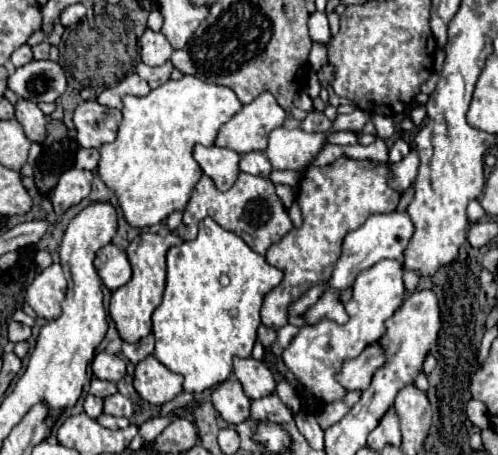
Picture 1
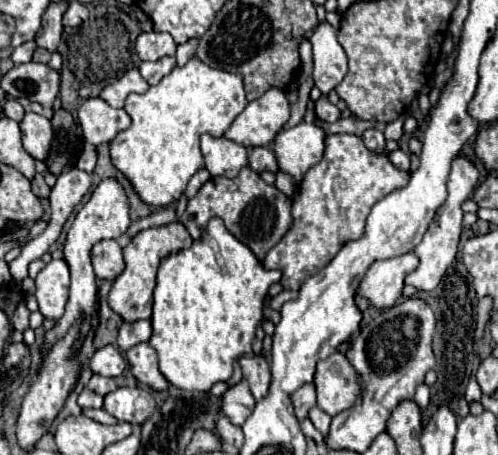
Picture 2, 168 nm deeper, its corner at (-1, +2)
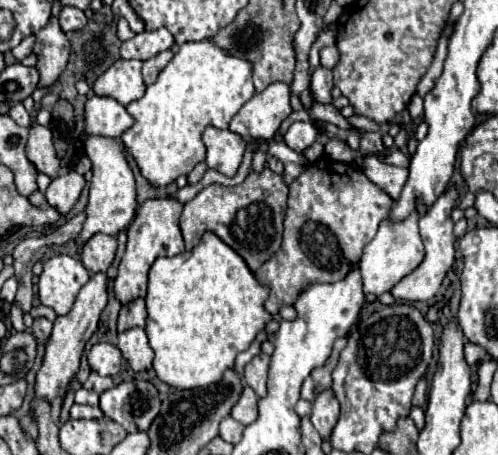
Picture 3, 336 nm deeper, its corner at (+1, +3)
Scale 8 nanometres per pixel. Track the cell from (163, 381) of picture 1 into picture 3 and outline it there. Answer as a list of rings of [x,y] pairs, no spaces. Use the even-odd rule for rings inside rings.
[[[130,328],[118,334],[118,348],[134,372],[144,372],[152,368],[154,352],[148,346],[148,338],[142,328]]]

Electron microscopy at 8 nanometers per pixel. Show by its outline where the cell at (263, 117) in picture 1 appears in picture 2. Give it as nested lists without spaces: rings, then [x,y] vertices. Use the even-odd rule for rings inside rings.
[[[268,89],[262,97],[250,101],[234,119],[224,137],[244,147],[264,147],[274,141],[282,125],[290,119],[290,103],[282,89]]]

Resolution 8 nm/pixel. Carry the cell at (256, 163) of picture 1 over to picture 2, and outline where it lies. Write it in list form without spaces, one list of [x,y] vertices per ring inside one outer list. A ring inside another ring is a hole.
[[[254,147],[248,155],[248,161],[250,161],[248,167],[252,167],[256,173],[262,173],[262,171],[276,173],[278,171],[278,161],[270,147]]]

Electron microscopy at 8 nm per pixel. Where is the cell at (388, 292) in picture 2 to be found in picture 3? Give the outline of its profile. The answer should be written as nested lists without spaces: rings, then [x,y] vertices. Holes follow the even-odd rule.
[[[412,214],[408,216],[408,220],[404,220],[404,224],[388,224],[388,220],[380,224],[374,240],[364,246],[364,254],[358,264],[364,280],[364,292],[380,296],[392,290],[406,274],[410,274],[424,260],[424,246],[418,234],[418,218],[418,214]]]

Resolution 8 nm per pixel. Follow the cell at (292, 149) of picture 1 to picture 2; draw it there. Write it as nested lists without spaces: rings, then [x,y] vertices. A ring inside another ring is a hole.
[[[300,123],[280,131],[274,139],[274,155],[280,171],[290,173],[298,185],[302,175],[322,159],[324,137],[324,131],[314,123]]]

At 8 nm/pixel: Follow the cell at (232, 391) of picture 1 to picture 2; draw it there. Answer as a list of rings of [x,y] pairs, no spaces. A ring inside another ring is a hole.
[[[242,379],[240,383],[236,383],[234,387],[230,387],[224,395],[222,395],[222,413],[234,423],[234,425],[242,425],[250,413],[254,411],[254,397],[250,393],[248,383]]]

